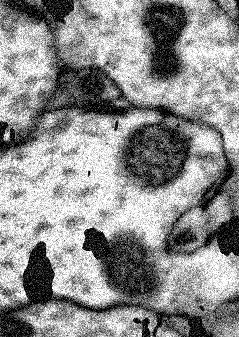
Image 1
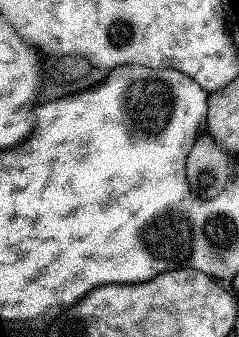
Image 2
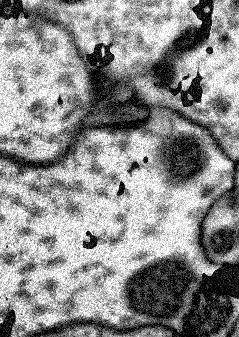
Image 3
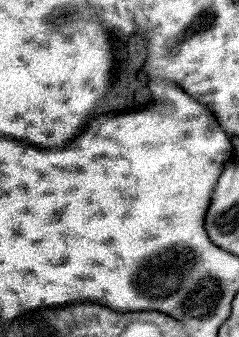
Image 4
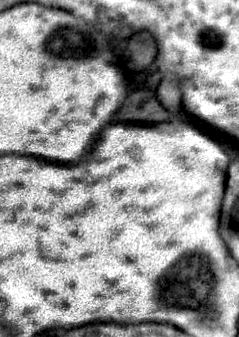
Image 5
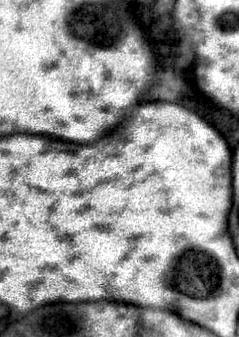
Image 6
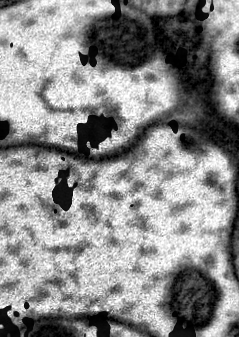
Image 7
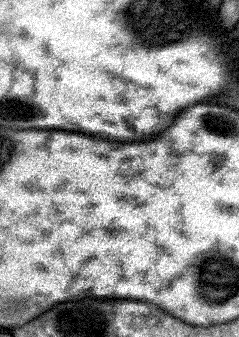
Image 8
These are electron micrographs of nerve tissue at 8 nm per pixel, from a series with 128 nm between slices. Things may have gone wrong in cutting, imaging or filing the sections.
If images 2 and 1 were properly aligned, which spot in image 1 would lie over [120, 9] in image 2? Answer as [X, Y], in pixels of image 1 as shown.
[170, 44]

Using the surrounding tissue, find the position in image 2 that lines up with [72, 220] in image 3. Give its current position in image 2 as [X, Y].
[74, 187]

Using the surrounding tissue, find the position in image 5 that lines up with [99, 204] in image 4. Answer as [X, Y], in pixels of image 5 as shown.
[102, 226]

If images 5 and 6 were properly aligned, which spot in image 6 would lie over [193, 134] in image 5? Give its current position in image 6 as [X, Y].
[195, 119]

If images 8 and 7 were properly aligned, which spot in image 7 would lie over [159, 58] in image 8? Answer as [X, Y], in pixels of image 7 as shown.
[143, 76]

